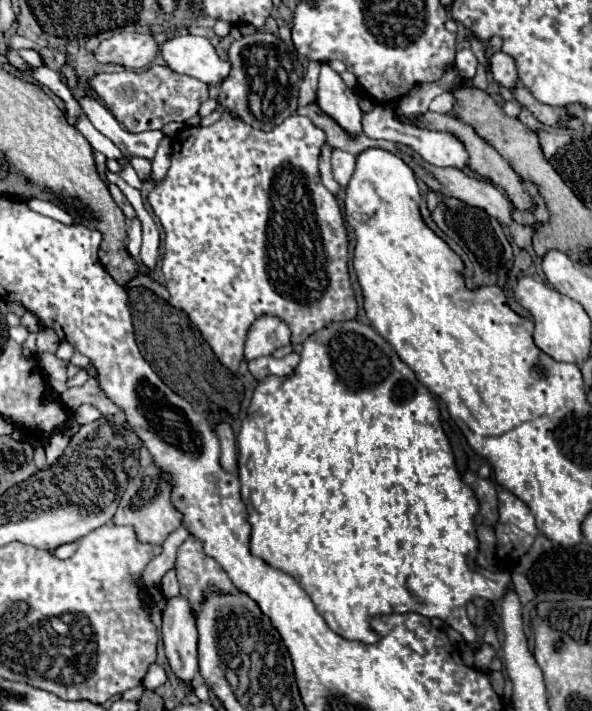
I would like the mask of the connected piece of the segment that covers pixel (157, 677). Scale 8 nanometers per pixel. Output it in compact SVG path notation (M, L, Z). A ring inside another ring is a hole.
M152 664L150 670L148 670L148 674L146 674L146 678L144 678L144 682L142 682L142 686L144 686L146 690L156 690L162 682L166 682L164 670L162 670L158 664Z

